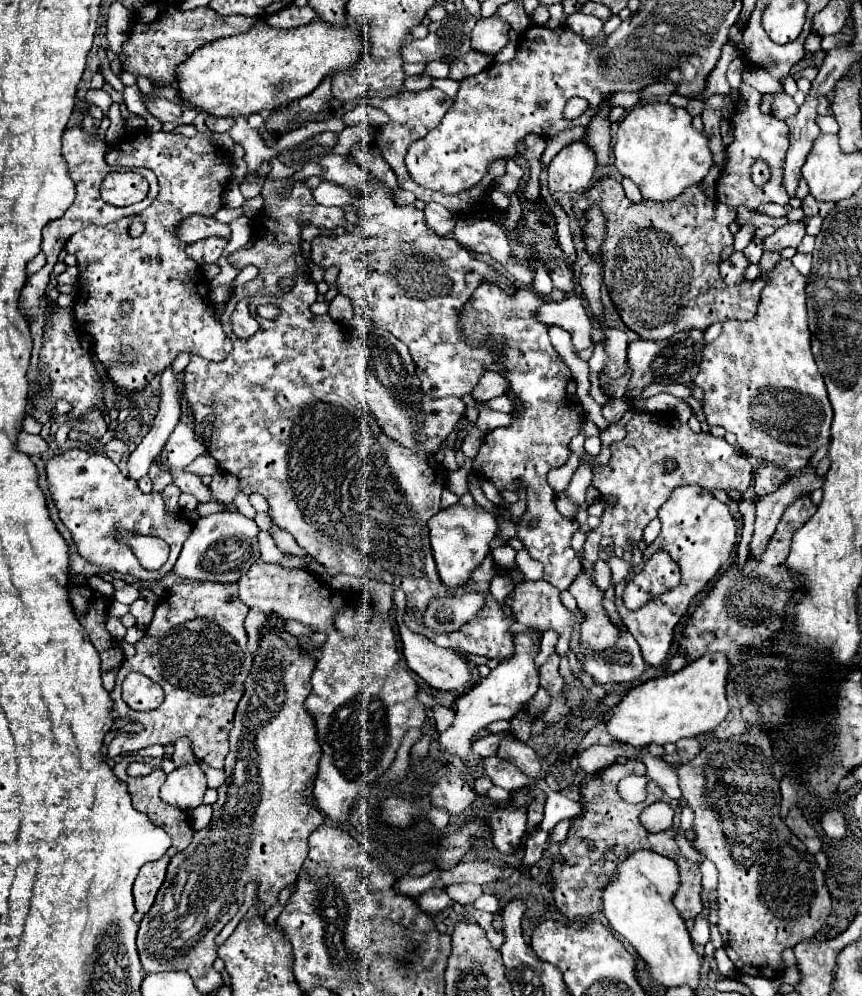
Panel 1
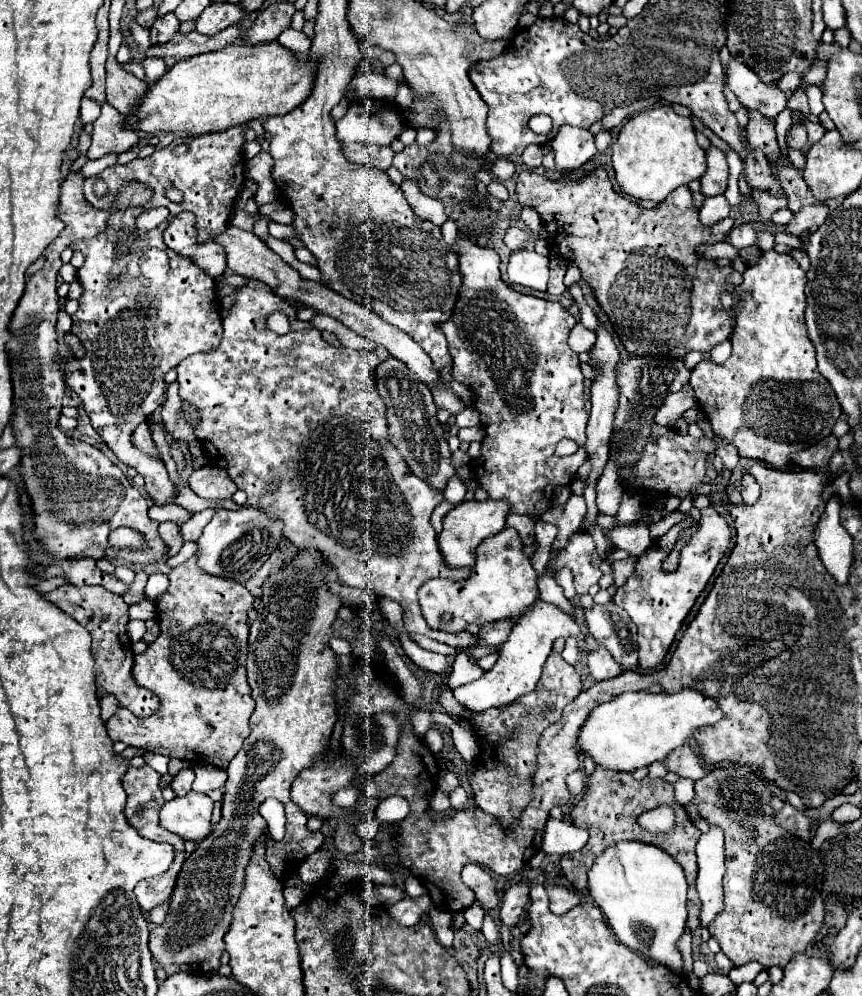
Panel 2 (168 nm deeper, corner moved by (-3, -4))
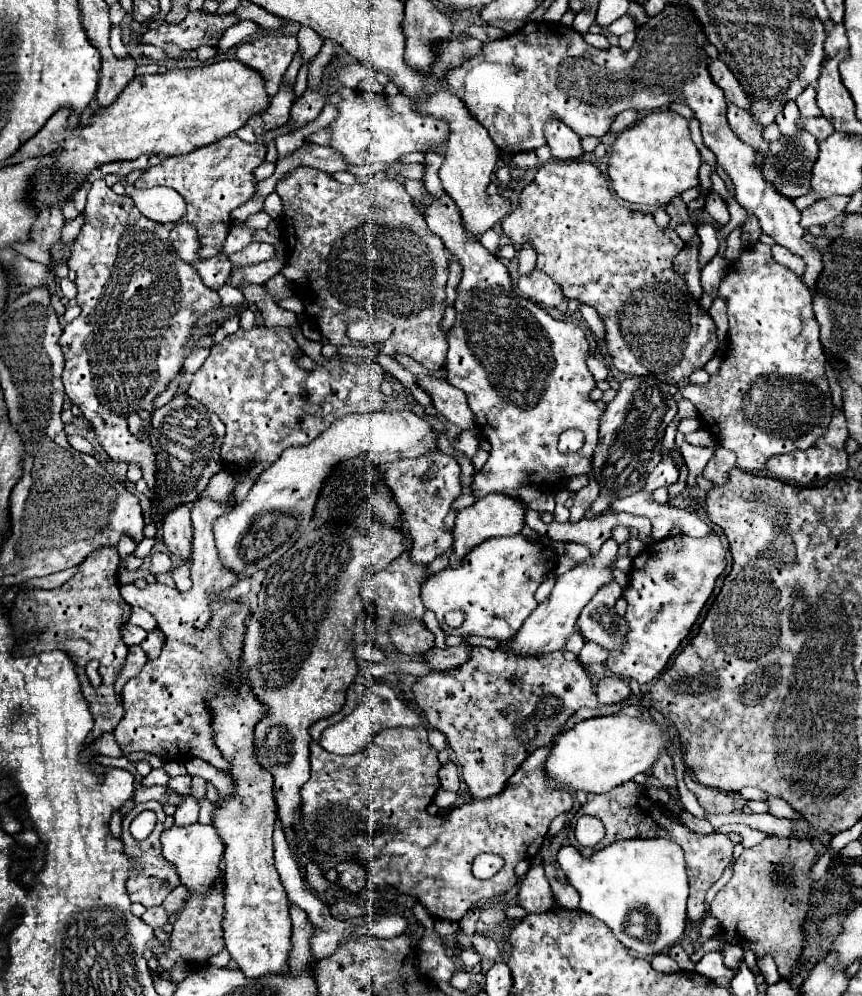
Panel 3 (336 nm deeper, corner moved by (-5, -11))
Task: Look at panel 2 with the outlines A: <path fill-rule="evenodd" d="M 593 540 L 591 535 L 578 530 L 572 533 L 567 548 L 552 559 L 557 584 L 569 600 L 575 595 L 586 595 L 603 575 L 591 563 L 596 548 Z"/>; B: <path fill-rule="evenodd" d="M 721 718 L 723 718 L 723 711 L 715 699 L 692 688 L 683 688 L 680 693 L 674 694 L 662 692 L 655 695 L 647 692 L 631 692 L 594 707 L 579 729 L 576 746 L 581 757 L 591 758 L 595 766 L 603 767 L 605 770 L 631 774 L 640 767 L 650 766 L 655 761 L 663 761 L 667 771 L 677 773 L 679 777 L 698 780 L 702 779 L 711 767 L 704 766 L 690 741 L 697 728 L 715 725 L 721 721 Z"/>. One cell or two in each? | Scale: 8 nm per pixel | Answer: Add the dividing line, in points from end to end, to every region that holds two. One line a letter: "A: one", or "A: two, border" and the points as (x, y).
A: two, border (555, 571), (564, 565), (570, 570), (576, 594)
B: two, border (689, 743), (681, 744), (673, 749), (662, 760)

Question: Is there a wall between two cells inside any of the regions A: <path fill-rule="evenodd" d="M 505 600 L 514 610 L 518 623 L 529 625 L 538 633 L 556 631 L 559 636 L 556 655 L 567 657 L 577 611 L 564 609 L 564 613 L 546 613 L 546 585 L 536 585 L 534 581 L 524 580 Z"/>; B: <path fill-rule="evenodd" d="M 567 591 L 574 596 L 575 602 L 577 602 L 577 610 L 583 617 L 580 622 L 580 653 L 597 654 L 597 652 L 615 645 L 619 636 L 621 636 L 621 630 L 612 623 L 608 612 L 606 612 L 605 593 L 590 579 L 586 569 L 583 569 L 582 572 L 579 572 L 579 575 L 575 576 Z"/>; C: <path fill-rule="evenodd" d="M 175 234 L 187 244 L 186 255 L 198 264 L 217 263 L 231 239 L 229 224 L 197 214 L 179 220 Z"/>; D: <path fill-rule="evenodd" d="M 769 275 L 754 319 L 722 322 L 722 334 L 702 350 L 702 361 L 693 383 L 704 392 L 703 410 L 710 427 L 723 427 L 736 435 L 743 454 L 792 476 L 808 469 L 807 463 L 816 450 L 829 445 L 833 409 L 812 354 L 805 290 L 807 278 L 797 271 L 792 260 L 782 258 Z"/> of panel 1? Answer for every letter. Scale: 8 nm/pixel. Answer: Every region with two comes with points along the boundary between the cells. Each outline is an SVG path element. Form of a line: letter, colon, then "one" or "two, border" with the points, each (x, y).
A: one
B: one
C: two, border (227, 240), (219, 235), (212, 235), (187, 244)
D: one

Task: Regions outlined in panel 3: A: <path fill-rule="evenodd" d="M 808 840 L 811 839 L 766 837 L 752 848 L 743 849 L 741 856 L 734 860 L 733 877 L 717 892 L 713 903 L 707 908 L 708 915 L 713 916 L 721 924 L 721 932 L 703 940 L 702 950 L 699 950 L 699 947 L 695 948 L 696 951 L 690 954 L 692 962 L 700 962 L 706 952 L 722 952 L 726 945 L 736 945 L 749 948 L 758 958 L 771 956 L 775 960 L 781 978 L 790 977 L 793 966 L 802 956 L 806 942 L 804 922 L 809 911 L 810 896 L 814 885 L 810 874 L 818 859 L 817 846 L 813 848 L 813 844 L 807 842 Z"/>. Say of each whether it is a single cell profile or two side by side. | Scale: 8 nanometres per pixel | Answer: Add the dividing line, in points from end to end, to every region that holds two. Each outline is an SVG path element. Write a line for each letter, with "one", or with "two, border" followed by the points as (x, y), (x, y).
A: one

